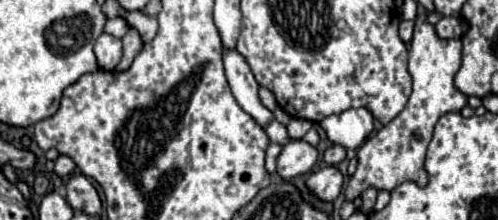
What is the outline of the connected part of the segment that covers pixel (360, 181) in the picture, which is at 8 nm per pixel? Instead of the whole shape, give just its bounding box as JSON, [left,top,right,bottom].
[345,17,467,201]

